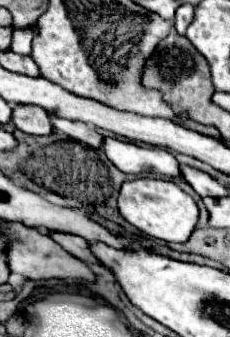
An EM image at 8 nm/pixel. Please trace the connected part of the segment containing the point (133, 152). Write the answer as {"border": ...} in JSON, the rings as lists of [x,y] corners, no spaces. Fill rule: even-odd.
{"border":[[[106,136],[102,140],[102,150],[108,160],[124,174],[158,174],[168,178],[182,178],[178,160],[164,148],[142,148],[132,142]]]}

